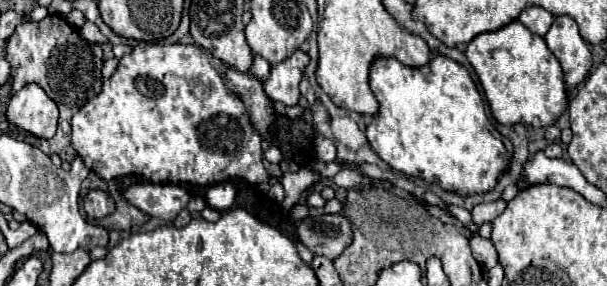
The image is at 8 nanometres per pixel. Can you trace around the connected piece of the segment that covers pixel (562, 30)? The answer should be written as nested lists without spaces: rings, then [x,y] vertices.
[[[555,16],[549,32],[545,34],[549,50],[557,56],[565,72],[565,84],[577,86],[591,70],[591,52],[579,34],[579,26],[571,16]]]

